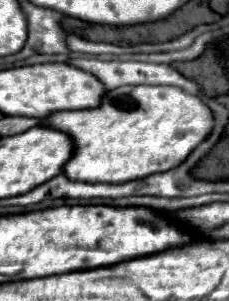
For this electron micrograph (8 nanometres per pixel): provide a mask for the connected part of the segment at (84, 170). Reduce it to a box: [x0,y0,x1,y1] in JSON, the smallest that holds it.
[41,86,213,182]

